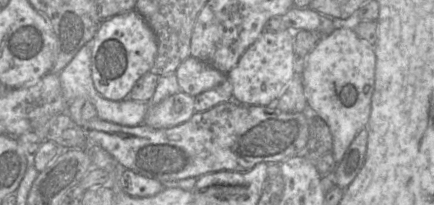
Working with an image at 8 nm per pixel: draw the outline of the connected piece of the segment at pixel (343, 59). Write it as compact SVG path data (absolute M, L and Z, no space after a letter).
M345 27L320 38L306 59L302 82L307 110L317 113L328 125L333 139L332 155L336 163L342 160L355 137L367 127L375 67L374 45L360 39L353 29Z

